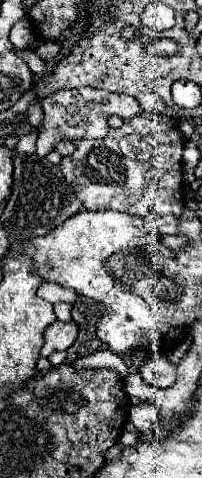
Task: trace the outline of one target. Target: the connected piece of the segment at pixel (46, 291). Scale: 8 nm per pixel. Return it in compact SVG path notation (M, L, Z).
M43 281L39 287L39 297L49 301L49 303L67 303L67 305L77 305L79 303L79 295L73 289L63 289L55 283L47 283Z

